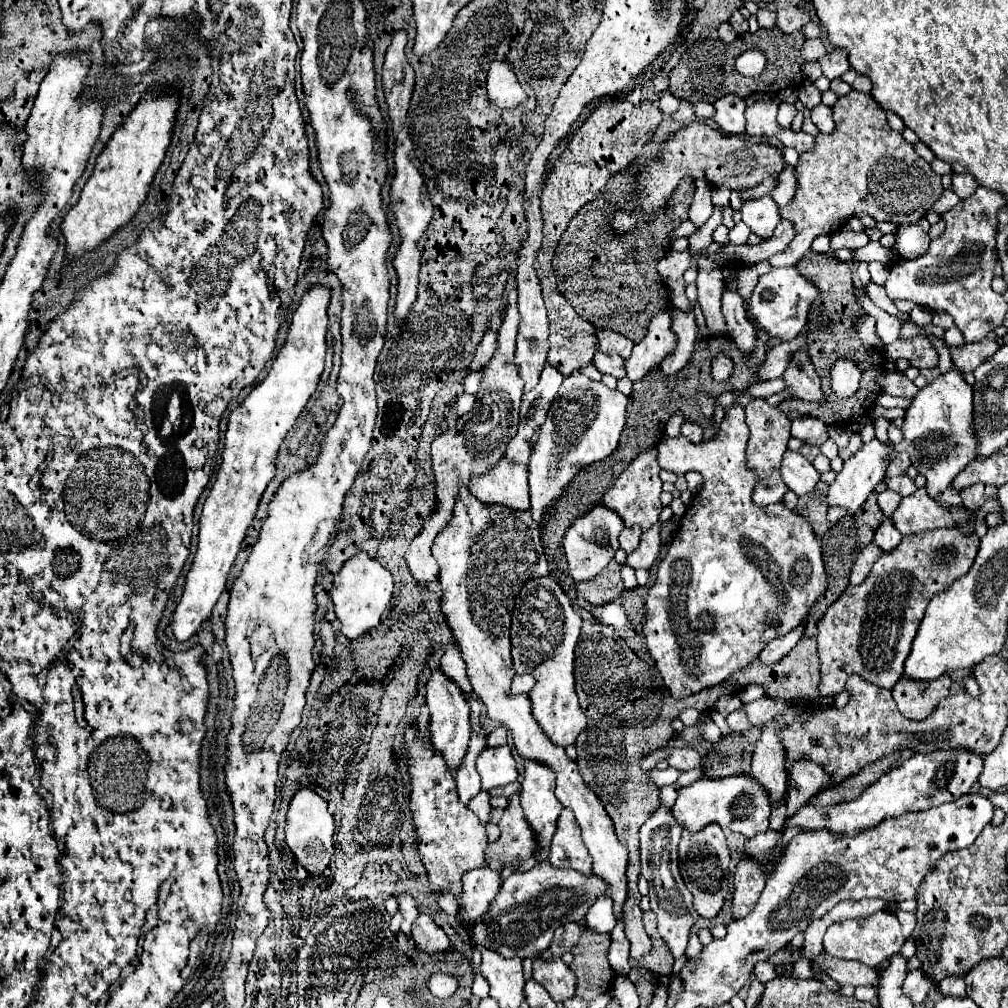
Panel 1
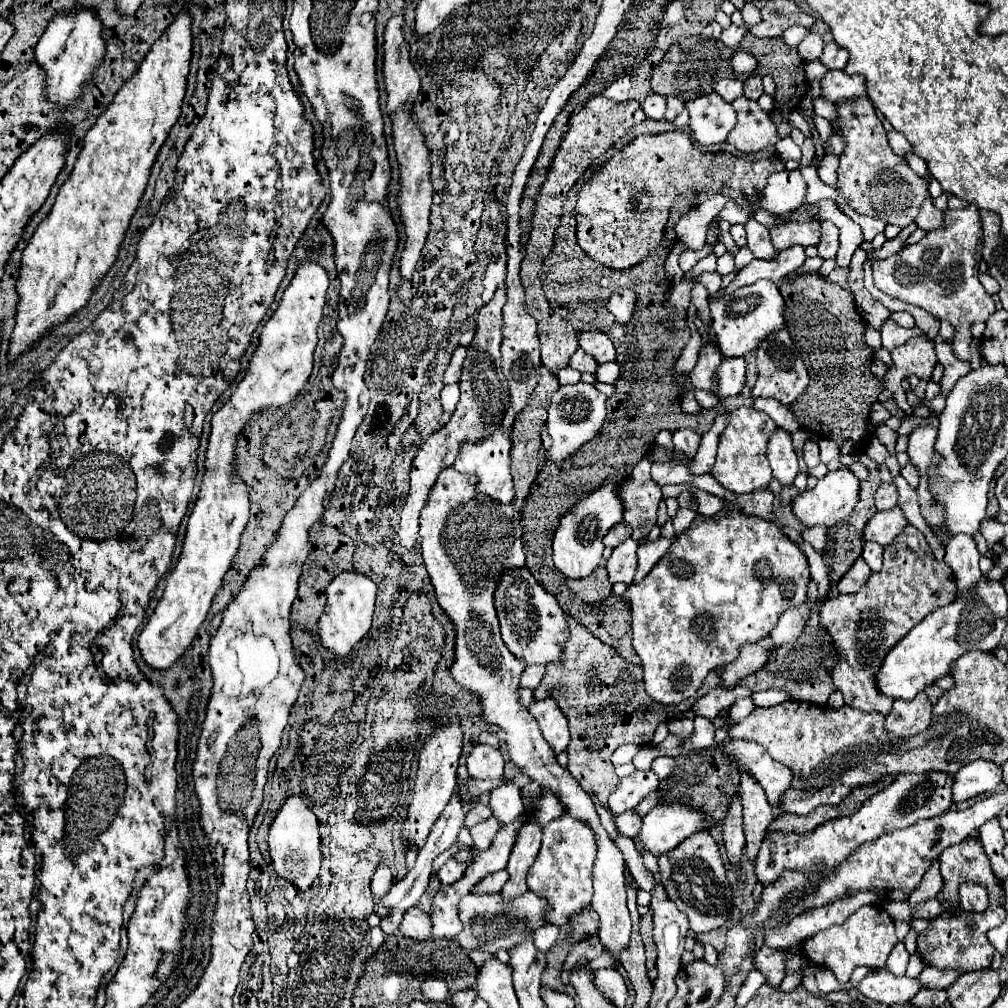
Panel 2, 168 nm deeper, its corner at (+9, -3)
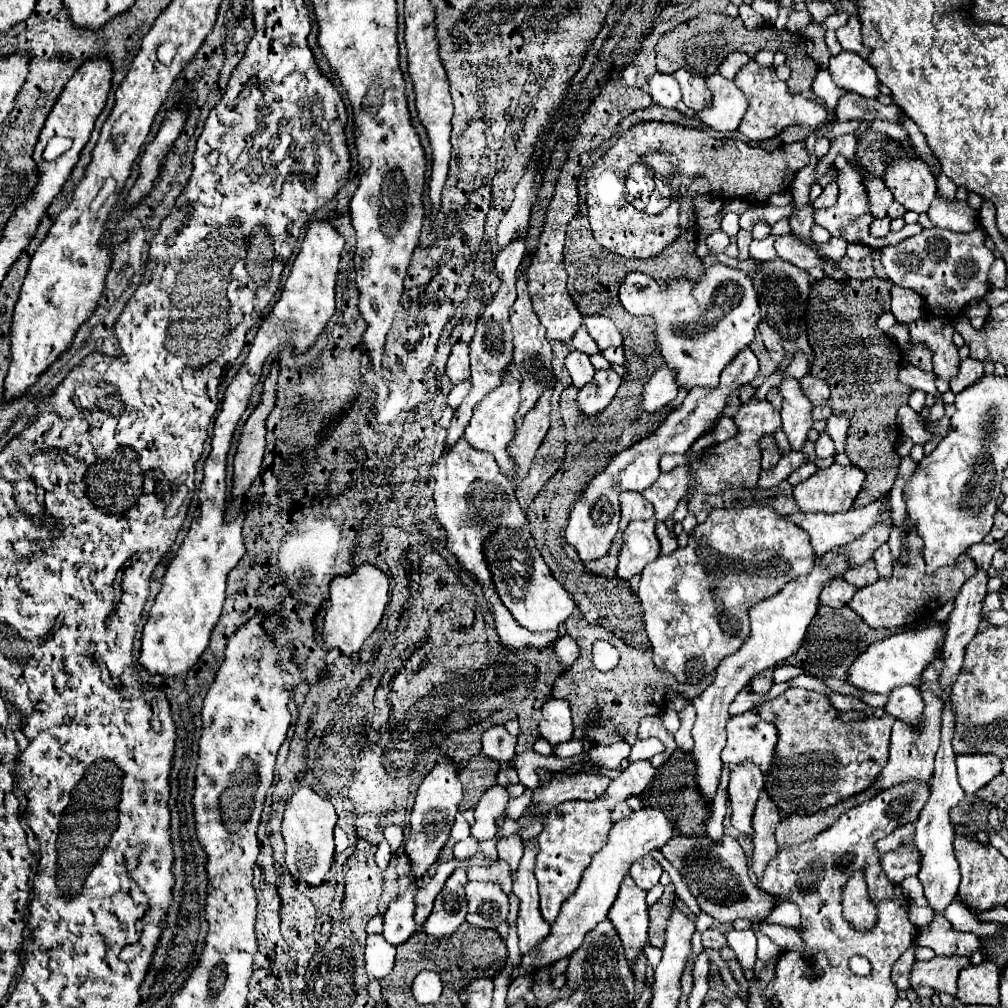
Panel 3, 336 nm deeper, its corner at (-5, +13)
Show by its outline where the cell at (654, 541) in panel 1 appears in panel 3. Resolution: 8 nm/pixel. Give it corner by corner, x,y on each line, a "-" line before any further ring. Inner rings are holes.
634,520
624,530
624,544
620,550
620,562
616,568
618,578
630,580
640,574
644,566
660,556
660,542
654,534
656,520

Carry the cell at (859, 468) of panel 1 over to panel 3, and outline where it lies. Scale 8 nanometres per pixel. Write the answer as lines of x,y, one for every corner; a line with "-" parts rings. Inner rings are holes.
832,464
826,470
816,470
808,480
794,486
794,500
802,512
826,512
826,514
848,512
854,504
856,494
860,492
860,486
864,484
864,478
866,474
860,468

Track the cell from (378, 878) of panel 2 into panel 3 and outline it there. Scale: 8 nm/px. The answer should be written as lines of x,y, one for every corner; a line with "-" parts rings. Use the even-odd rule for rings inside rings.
386,826
386,830
384,830
384,838
388,840
388,844
392,846
392,852
396,852
398,848
400,848
400,844
402,844
402,828
398,828
398,826

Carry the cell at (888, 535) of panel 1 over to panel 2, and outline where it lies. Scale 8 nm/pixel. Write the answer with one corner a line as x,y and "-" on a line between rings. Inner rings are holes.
866,542
864,544
864,550
862,550
862,558
868,562
868,566
876,572
882,568
882,552
884,548
880,544
874,544
874,542

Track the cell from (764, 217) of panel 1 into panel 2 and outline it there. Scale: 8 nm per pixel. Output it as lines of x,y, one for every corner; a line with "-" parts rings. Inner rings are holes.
750,218
744,224
744,228
746,228
746,236
748,236
748,244
746,246
752,250
752,254
756,258
766,258
768,260
768,258
776,256
776,250
774,250
772,242
770,242
770,234
768,234
766,226
762,226
754,218

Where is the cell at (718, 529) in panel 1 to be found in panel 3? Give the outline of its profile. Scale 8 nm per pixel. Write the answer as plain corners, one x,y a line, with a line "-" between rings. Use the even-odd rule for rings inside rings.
748,506
748,508
730,508
730,510
712,510
708,520
704,524
698,524
688,540
686,548
678,548
668,556
658,556
652,564
648,564
642,572
642,580
640,580
640,590
638,590
638,598
642,602
642,616
644,616
644,624
646,624
646,634
654,652
654,664
676,676
678,682
684,684
698,684
704,676
712,674
720,660
724,660
724,656
730,656
732,652
736,652
740,648
740,644
744,644
744,638
748,638
748,608
752,608
756,604
756,600
764,600
768,596
774,596
776,592
780,592
780,588
784,588
786,582
798,578
798,576
806,576
812,570
812,558
814,558
814,550
810,546
810,538
804,530
800,530
796,524
784,520
780,514
776,514
772,508
768,506

